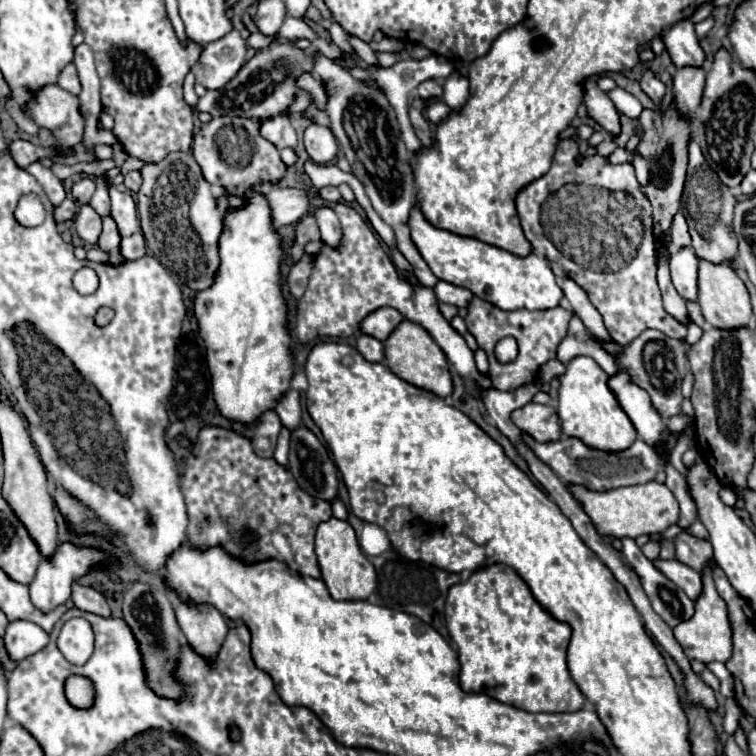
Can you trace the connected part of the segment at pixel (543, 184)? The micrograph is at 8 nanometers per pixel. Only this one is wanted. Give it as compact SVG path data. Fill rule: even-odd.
M573 138L559 140L549 172L523 188L515 202L521 228L531 242L533 252L549 260L557 276L573 276L573 280L581 284L617 344L627 346L647 328L661 330L669 338L685 338L687 326L671 318L661 306L655 264L657 252L653 246L655 238L649 212L651 204L639 188L633 164L613 166L597 154L577 164L577 142ZM637 208L643 212L641 220Z

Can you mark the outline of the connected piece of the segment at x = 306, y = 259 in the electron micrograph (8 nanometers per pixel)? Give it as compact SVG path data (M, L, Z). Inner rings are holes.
M303 254L303 258L291 268L289 276L287 276L287 286L289 290L297 290L297 296L303 296L305 292L305 284L309 280L309 272L311 272L311 264L313 258L309 254Z

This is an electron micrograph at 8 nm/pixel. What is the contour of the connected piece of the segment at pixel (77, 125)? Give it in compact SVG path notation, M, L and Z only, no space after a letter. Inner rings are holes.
M57 84L43 86L33 100L25 104L23 114L37 126L49 130L57 140L57 150L73 150L83 136L83 116L77 96L61 90Z

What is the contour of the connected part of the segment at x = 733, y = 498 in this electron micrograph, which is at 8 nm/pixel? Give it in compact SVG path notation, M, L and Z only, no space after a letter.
M721 486L721 490L719 490L719 496L721 496L721 500L723 500L723 504L727 504L727 506L731 506L739 516L743 516L743 510L741 508L737 508L735 504L737 504L737 494L729 488L729 486Z

